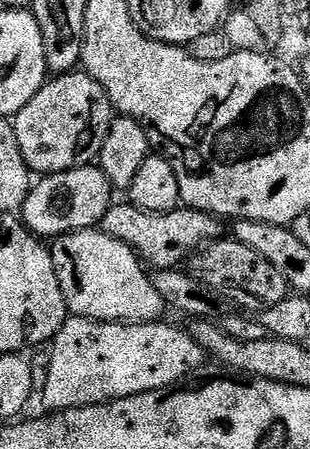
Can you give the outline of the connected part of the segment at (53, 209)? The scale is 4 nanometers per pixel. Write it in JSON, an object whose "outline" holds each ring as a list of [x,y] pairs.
{"outline":[[[97,164],[81,166],[65,174],[45,176],[27,196],[23,221],[34,234],[45,240],[56,240],[63,234],[75,234],[78,230],[92,230],[100,227],[110,207],[114,205],[113,193],[113,181]]]}

